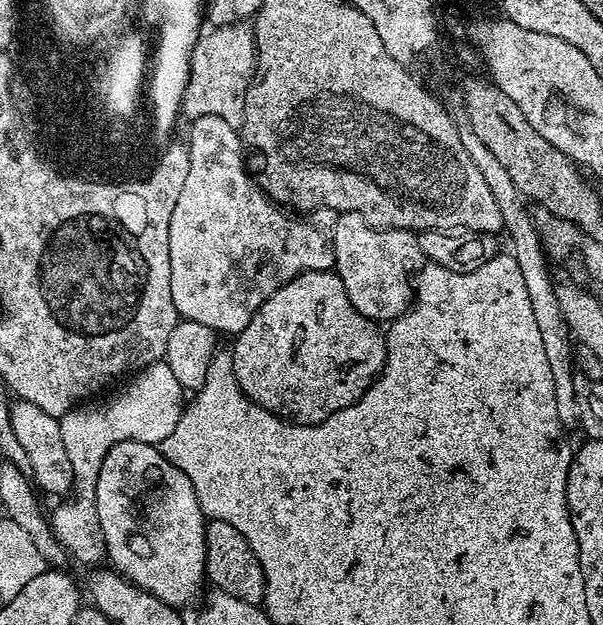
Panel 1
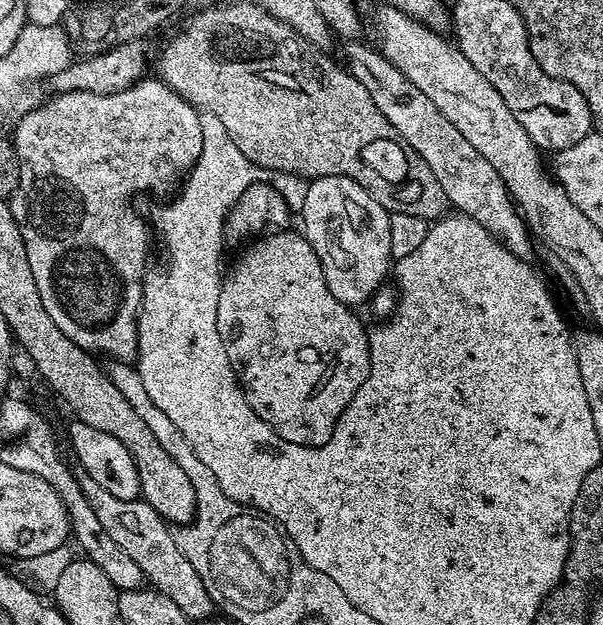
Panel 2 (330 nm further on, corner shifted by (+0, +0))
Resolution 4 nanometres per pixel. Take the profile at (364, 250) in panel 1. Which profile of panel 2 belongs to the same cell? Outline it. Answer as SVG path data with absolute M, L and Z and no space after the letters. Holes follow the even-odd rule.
M317 176L311 181L312 184L304 192L304 201L300 204L300 216L304 219L304 228L302 234L310 242L310 246L314 246L314 254L318 254L318 258L322 262L322 274L326 274L326 286L330 286L330 294L334 294L337 304L346 304L349 306L357 306L363 302L371 301L372 295L377 292L385 283L384 280L389 279L390 269L393 267L392 251L390 250L390 213L382 206L378 206L378 202L374 202L374 198L366 190L362 190L362 186L358 186L358 182L354 182L345 176Z

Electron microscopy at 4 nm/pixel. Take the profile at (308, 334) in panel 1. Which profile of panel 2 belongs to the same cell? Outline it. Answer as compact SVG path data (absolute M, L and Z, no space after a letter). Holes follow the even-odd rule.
M272 230L253 239L236 265L229 272L227 269L218 294L218 334L233 368L238 370L248 405L279 432L281 440L317 448L330 442L338 418L358 386L366 382L372 345L369 329L364 329L363 322L352 313L355 311L349 305L337 304L330 294L314 246L299 231L292 231Z

